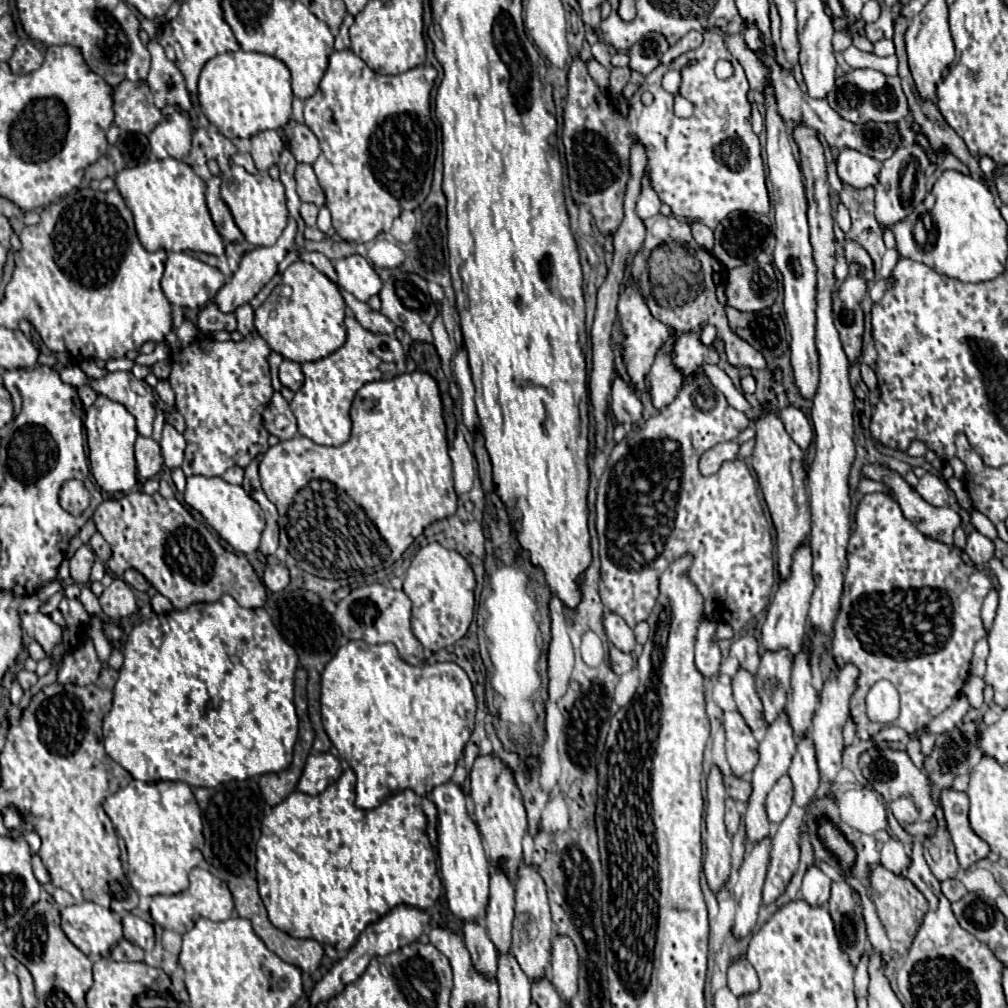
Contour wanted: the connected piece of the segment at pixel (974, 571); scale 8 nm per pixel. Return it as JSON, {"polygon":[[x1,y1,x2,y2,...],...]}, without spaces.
{"polygon":[[876,492,876,494,866,494,860,504,858,504,858,510,856,510,856,528,850,536,850,544,848,544,848,570,846,570,846,596,842,596,842,606,840,606,840,614,836,618,836,626,834,626,834,640,832,640,832,658,834,658,834,666,836,670,844,668,846,664,854,664,858,670,860,670,860,676,856,680,856,690,850,698,850,718,854,720,856,724,856,736,861,740,867,740,876,734,884,724,876,724,876,722,870,722,868,716,866,716,866,704,864,704,864,698,866,698,866,692,878,682,878,680,890,680,896,688,898,688,898,694,900,694,900,704,902,704,902,710,900,710,900,718,896,718,892,724,894,726,900,726,904,728,908,734,912,730,918,730,920,726,928,724,932,718,936,718,938,714,942,714,952,702,954,698,960,694,966,678,968,678,968,668,970,668,970,660,972,660,972,652,974,652,974,644,986,634,984,626,982,626,982,618,980,618,980,608,982,608,982,600,986,598,988,590,992,588,992,582,990,578,980,572,978,568,974,566,966,566,962,562,962,558,958,556,958,550,954,546,946,546,938,540,932,540,924,534,920,534,916,530,916,526,912,526,912,522,908,522,902,514,902,510,896,506,896,502,892,502,892,498,888,498,888,494,884,492]]}

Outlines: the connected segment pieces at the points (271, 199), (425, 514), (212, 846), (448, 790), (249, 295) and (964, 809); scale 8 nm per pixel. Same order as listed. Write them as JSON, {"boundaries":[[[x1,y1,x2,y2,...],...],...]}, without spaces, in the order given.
{"boundaries":[[[232,166,230,174,222,174,222,198,228,204,236,226,244,234,244,238,254,246,272,246,288,226,288,208,286,208,286,194,280,180,272,180,268,174,248,174,242,166]],[[422,370,364,384,356,392,350,414,354,424,352,438,344,446,326,448,304,436,272,446,258,466,262,490,286,522,287,510,296,496,296,458,300,458,300,474,308,482,312,478,328,478,340,490,352,494,352,499,376,524,380,536,388,538,392,558,398,560,426,526,457,510,438,384]],[[246,780,246,782,228,782,220,784,216,788,196,788,194,796,198,800,198,806,202,810,202,822,204,822,204,858,208,862,208,870,222,878,228,888,232,890,236,910,240,918,248,918,254,926,254,932,262,938,262,942,278,954,284,962,300,968,302,972,312,974,318,970,320,962,324,958,324,949,316,940,298,940,276,926,270,924,264,902,258,894,258,884,256,884,256,842,260,838,260,820,264,812,264,798,260,794,258,782,256,780]],[[446,782,444,786,432,790,432,800,438,808,438,858,450,912,462,922,480,922,486,916,488,906,490,862,484,854,480,832,474,820,466,814,466,796,460,786]],[[256,248,240,260,232,280,226,282,214,298,222,314,234,314,238,306,248,304,276,274,278,262,272,248]],[[946,788,940,792,940,804,944,810,946,826,956,846,958,862,964,870,968,870,974,862,988,856,988,844,976,836,976,832,968,824,968,796,964,792,956,792]]]}

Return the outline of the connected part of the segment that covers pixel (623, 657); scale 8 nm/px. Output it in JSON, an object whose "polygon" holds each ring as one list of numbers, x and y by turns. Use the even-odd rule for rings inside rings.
{"polygon":[[610,646,610,658,612,658,612,670,622,676,626,672,630,672,634,668,634,656,632,654,624,654,620,650,616,650,614,646]]}

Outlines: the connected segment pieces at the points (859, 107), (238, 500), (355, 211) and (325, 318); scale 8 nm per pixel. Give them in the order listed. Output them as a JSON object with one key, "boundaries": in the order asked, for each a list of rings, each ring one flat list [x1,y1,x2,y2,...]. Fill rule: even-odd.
{"boundaries":[[[850,70,836,78,836,92,828,94,828,104,850,122,862,124,868,120,874,122,898,122,910,114,908,100,902,92,898,76,884,76,878,70]],[[192,476,186,482,184,500,188,506,192,506,194,510,198,510,204,516,204,520,220,534,220,538,226,540,234,548,234,552,252,554,258,550,262,532,266,528,266,520,264,520,264,512,258,506,258,502,254,502,244,492,242,486,232,486,232,484,224,482,222,478]],[[342,50,342,52,332,52,330,60,328,60,328,70,320,82,320,88,314,96,310,96,304,102,304,122,306,126,316,134,316,138,320,140,320,148,322,154,320,158,314,162,314,172,318,176,320,186,324,188,326,194,326,206,332,214,332,226,336,228,336,232,346,240,346,242,370,242,374,240,378,234,382,232,390,232,392,220,400,216,402,210,414,210,416,206,420,206,420,202,424,202,424,198,430,192,430,184,432,184,432,170,434,170,434,160,436,160,436,126,430,118,430,90,434,86,438,72,434,66,416,66,408,72,402,72,398,76,384,76,374,72,372,68,368,68,364,64,362,58,358,58,352,50]],[[294,262,282,274,282,284,292,288,290,298,268,296,268,300,254,312,258,334,268,346,284,358,304,364,330,356,346,342,346,302,338,286,308,262]]]}

